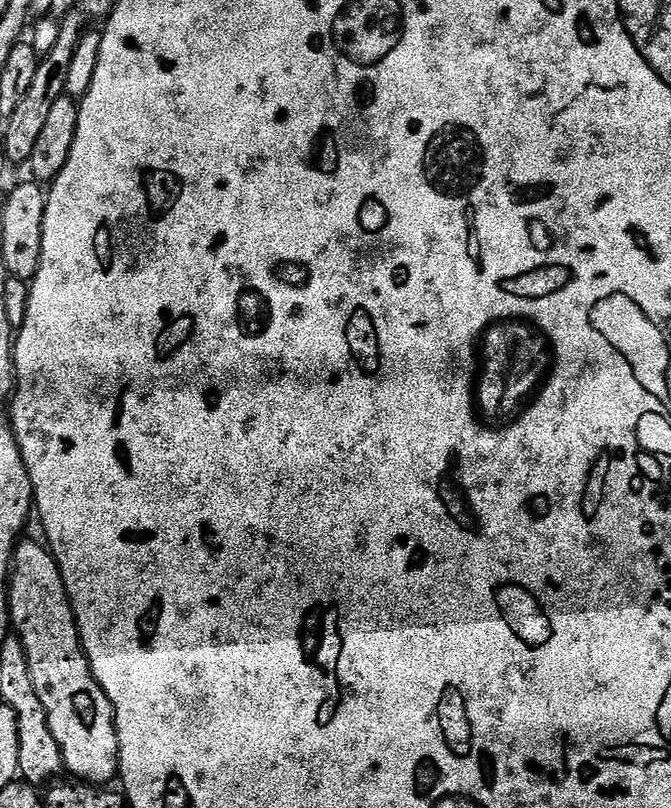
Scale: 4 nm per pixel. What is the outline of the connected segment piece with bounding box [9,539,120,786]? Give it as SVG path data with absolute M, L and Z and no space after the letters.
M25 539L20 542L16 548L15 565L12 569L11 588L9 590L9 609L12 611L12 628L15 635L20 637L22 646L24 647L24 655L28 657L30 662L30 674L34 682L34 690L38 690L38 698L42 698L42 706L46 710L46 718L50 726L50 734L54 734L54 739L58 741L58 746L62 750L62 758L64 759L65 769L70 773L73 772L77 781L86 784L95 784L97 786L111 785L111 780L117 779L120 770L120 747L118 746L118 734L116 733L116 715L112 709L110 698L106 698L106 694L102 690L102 686L98 686L98 682L94 678L92 668L88 665L88 656L84 652L84 646L80 643L80 631L76 625L76 619L72 613L72 604L68 600L68 591L62 582L62 574L60 568L56 565L56 560L52 557L51 551L43 543L35 544L34 541Z

